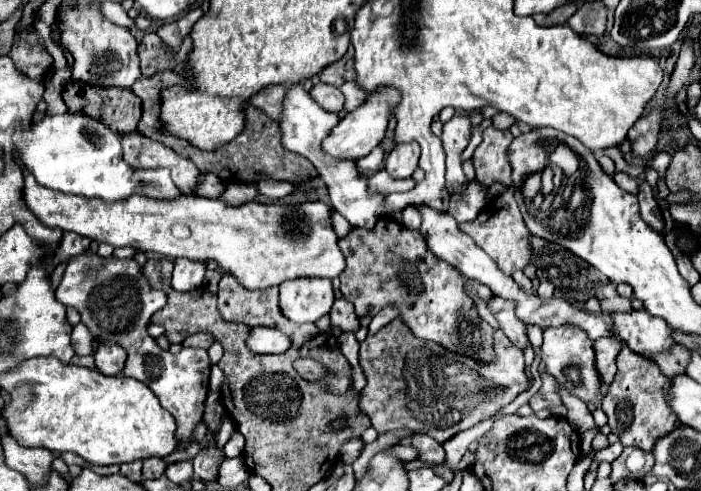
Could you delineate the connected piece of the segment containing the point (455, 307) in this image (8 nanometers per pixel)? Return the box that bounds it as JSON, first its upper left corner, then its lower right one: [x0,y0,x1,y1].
[339,217,495,363]

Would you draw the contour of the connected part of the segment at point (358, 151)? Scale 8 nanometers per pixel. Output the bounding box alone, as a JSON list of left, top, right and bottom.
[323,87,401,161]

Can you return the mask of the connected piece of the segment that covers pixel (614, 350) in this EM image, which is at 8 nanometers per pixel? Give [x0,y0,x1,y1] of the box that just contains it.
[593,337,621,385]

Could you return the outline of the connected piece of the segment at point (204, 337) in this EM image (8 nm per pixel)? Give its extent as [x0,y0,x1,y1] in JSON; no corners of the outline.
[183,333,215,349]

